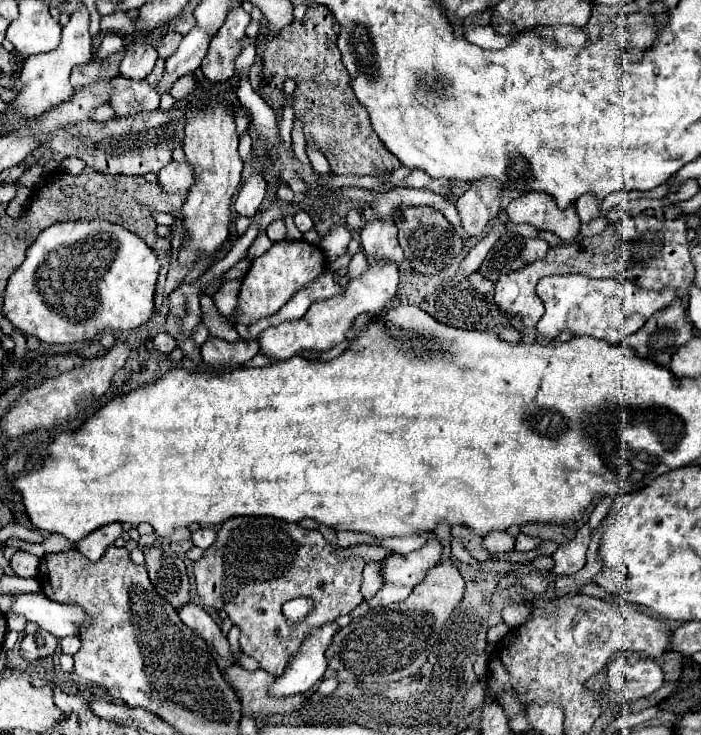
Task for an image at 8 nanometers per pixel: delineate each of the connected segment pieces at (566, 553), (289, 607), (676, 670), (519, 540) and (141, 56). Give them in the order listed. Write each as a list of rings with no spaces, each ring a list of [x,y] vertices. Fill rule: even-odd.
[[[582,525],[576,533],[576,537],[564,545],[560,545],[552,559],[554,559],[554,575],[574,575],[580,571],[586,563],[586,551],[590,543],[590,527]]]
[[[296,597],[282,605],[282,613],[288,619],[288,623],[304,621],[308,613],[312,613],[312,609],[314,609],[314,601],[310,597]]]
[[[669,652],[656,660],[665,673],[665,680],[679,680],[684,657],[678,652]]]
[[[518,535],[516,537],[516,545],[514,545],[514,549],[516,551],[530,551],[530,549],[536,549],[540,545],[540,541],[538,539],[534,539],[534,537],[526,537],[526,535]]]
[[[134,43],[120,63],[120,75],[128,79],[144,79],[146,75],[152,73],[156,59],[158,53],[152,45]]]

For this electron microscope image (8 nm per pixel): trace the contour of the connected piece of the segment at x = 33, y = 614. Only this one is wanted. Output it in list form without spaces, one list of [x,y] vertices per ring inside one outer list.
[[[14,593],[12,607],[6,615],[22,615],[28,621],[50,631],[54,637],[76,637],[84,627],[88,627],[86,611],[78,605],[54,603],[44,593]]]

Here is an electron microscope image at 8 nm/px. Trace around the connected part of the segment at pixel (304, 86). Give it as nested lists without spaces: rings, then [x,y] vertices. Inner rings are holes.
[[[314,5],[314,7],[308,7],[304,19],[286,25],[276,37],[272,37],[264,49],[264,59],[262,59],[264,85],[260,89],[260,95],[264,97],[264,101],[268,105],[280,105],[280,107],[274,107],[274,111],[280,111],[286,103],[292,103],[296,117],[302,119],[302,123],[304,123],[302,133],[304,133],[306,145],[316,147],[318,151],[324,153],[324,157],[328,159],[328,163],[332,167],[332,173],[336,173],[336,175],[344,173],[344,175],[356,175],[356,177],[390,173],[400,167],[400,161],[396,161],[396,157],[392,157],[392,153],[388,153],[388,149],[384,149],[382,141],[378,141],[376,133],[370,129],[366,109],[360,105],[360,101],[356,101],[356,95],[352,93],[348,71],[344,69],[340,51],[336,47],[334,23],[336,23],[336,19],[334,19],[332,11],[328,11],[324,5]],[[286,79],[296,81],[296,89],[290,99],[284,95]]]

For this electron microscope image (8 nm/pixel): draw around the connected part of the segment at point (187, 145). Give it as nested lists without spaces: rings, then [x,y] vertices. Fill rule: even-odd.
[[[198,89],[192,95],[192,101],[196,107],[204,111],[192,111],[186,123],[186,139],[184,139],[184,163],[170,161],[164,169],[158,173],[158,183],[166,193],[178,193],[188,191],[188,199],[184,203],[182,213],[182,227],[186,231],[186,237],[182,241],[182,249],[178,253],[178,261],[182,265],[190,265],[202,255],[212,255],[222,247],[222,243],[228,239],[230,233],[230,221],[232,221],[232,197],[242,181],[242,159],[238,155],[238,133],[234,125],[232,109],[224,101],[210,99],[210,93],[206,89]]]

